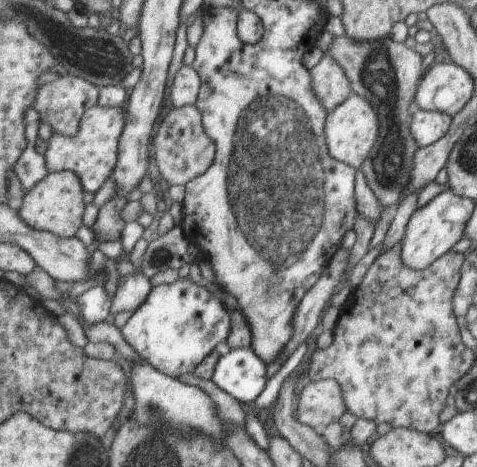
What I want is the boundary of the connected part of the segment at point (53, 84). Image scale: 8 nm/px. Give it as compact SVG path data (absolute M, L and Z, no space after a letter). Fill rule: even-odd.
M68 73L59 78L55 77L51 82L45 82L43 88L38 90L33 108L39 112L41 122L46 122L51 126L53 134L77 136L83 114L98 104L99 93L99 87L91 84L85 78Z

